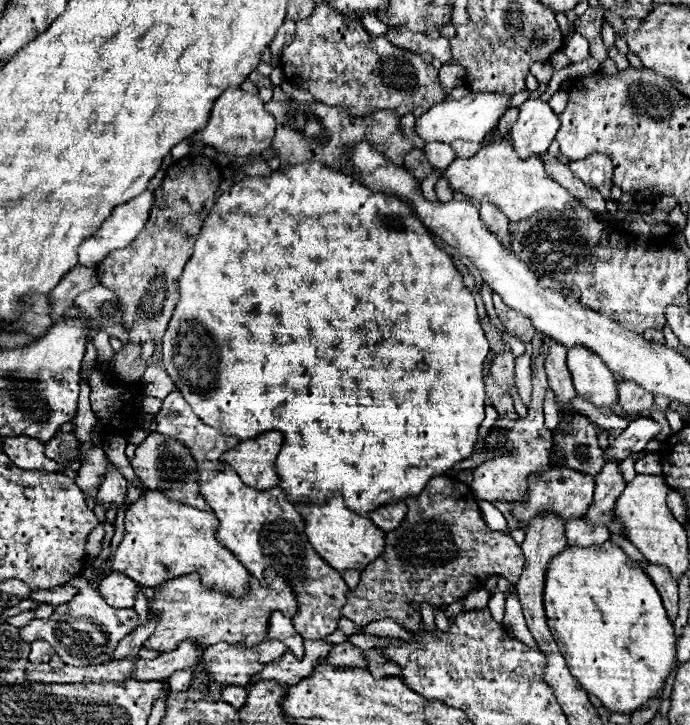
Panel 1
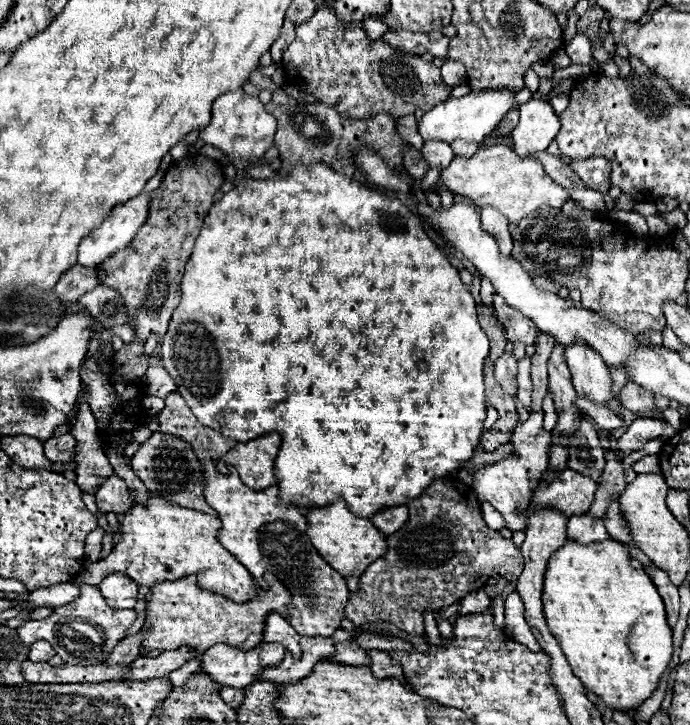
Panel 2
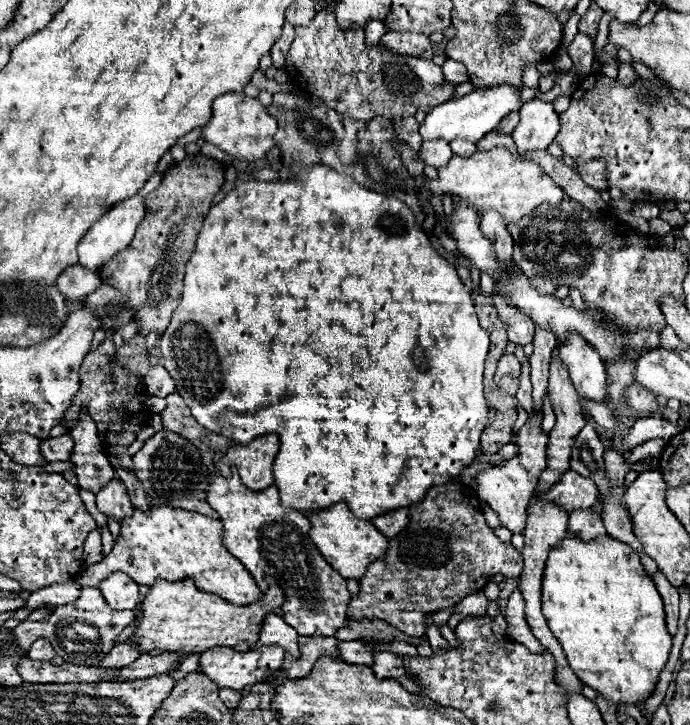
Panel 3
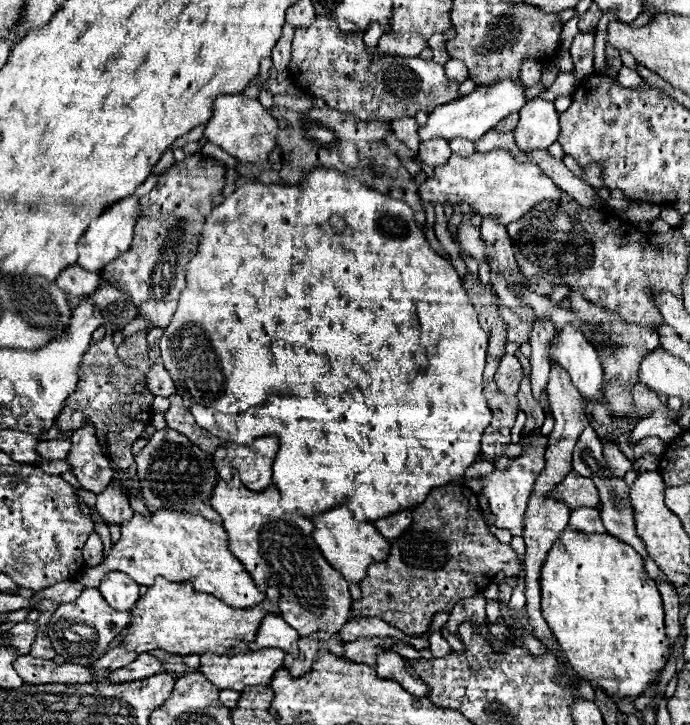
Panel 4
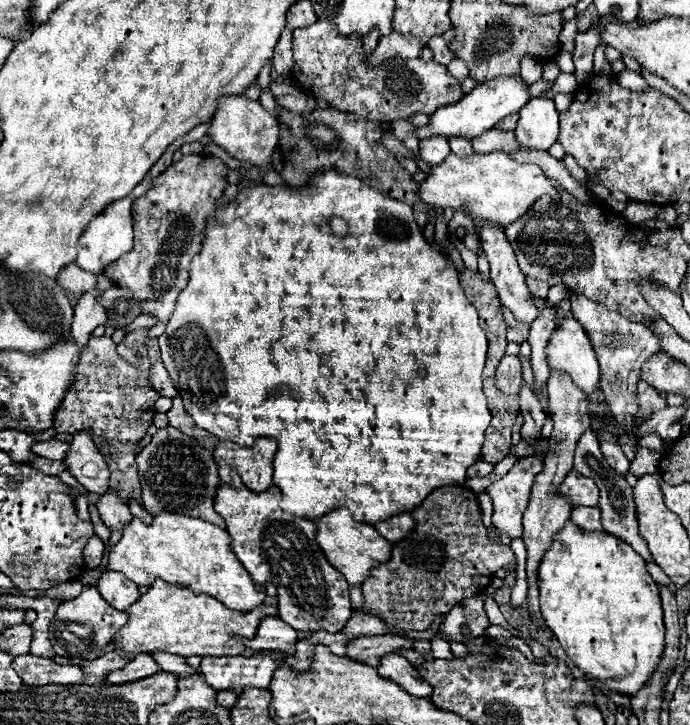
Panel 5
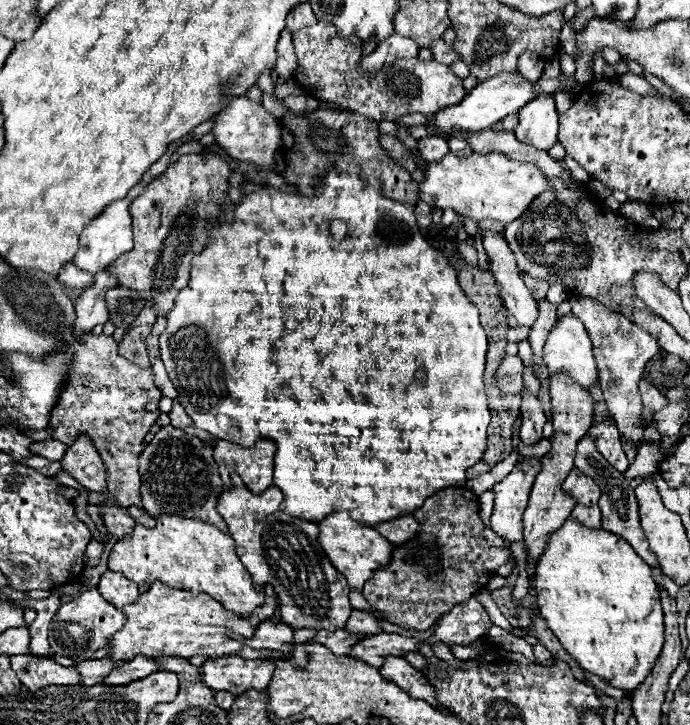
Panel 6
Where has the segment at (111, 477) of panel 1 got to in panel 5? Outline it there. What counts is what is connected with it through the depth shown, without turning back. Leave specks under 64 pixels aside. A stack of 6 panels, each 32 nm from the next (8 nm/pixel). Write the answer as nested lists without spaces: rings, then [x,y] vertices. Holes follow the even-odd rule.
[[[106,490],[100,496],[96,508],[98,508],[104,524],[108,528],[116,528],[118,532],[122,532],[122,528],[132,522],[132,514],[128,510],[128,504],[124,500],[120,500],[118,492],[114,492],[114,490]]]

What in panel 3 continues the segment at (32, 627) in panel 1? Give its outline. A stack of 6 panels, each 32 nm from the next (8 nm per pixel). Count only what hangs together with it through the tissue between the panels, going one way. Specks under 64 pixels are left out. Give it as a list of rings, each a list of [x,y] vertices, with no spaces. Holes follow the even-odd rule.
[[[84,586],[80,590],[78,600],[74,600],[72,604],[58,606],[52,612],[52,616],[44,622],[24,620],[20,626],[14,628],[14,636],[16,636],[16,642],[24,650],[28,650],[32,646],[32,642],[36,642],[38,638],[46,638],[54,646],[56,654],[64,658],[64,662],[80,664],[80,666],[96,666],[114,648],[122,630],[126,626],[130,626],[134,620],[136,620],[134,612],[116,612],[114,608],[108,608],[108,604],[106,604],[104,596],[100,596],[98,588]]]

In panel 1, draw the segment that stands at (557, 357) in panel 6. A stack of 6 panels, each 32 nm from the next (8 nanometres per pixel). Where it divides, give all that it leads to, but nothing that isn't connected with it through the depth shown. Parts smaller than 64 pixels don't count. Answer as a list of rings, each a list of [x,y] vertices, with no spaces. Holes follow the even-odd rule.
[[[582,346],[568,350],[568,368],[578,396],[592,402],[596,408],[612,408],[618,404],[614,374],[594,352]]]

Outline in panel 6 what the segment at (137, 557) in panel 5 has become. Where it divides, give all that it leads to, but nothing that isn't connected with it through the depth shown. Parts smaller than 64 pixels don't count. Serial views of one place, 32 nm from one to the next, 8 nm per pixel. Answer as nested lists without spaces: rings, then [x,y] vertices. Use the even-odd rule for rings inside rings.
[[[160,514],[156,516],[154,528],[146,528],[136,522],[128,538],[120,540],[112,548],[108,570],[120,570],[138,584],[152,584],[154,580],[160,580],[172,588],[192,590],[194,594],[206,592],[224,608],[238,612],[240,616],[248,616],[264,602],[264,594],[256,592],[250,574],[234,552],[234,540],[216,526],[196,518]]]

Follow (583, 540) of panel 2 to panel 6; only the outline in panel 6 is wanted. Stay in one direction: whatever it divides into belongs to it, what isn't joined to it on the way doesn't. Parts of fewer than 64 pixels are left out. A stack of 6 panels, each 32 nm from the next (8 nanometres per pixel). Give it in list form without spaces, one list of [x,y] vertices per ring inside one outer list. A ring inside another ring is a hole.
[[[578,504],[578,506],[572,510],[572,518],[574,518],[576,522],[580,522],[582,526],[598,528],[598,526],[600,526],[600,508],[598,508],[598,506]]]

